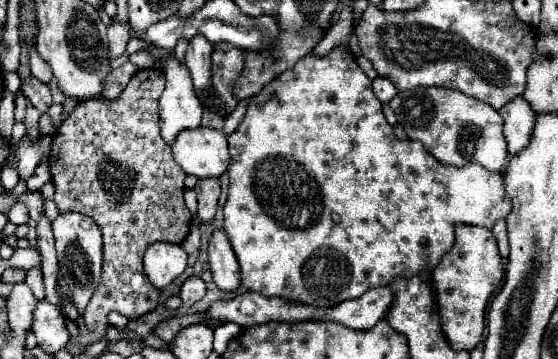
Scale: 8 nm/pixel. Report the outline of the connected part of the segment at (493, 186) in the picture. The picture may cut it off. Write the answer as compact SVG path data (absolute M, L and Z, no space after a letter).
M334 48L324 58L316 58L308 54L294 68L286 70L284 74L268 82L260 94L250 98L248 110L240 126L236 128L236 132L228 136L228 148L232 162L228 168L230 188L224 204L224 230L242 268L242 286L246 290L264 294L266 298L278 296L284 300L296 300L324 308L324 306L340 304L344 300L360 298L366 290L386 286L396 276L412 276L412 274L428 276L432 274L436 262L440 262L442 254L446 254L452 248L454 242L452 226L456 222L492 228L496 220L506 218L510 214L510 200L504 192L500 172L488 172L484 166L478 164L468 164L462 168L440 164L424 150L424 146L420 146L420 142L398 140L394 136L394 130L386 122L386 116L382 112L382 102L372 92L372 80L364 74L364 70L360 70L360 66L354 60L354 54L346 48Z

